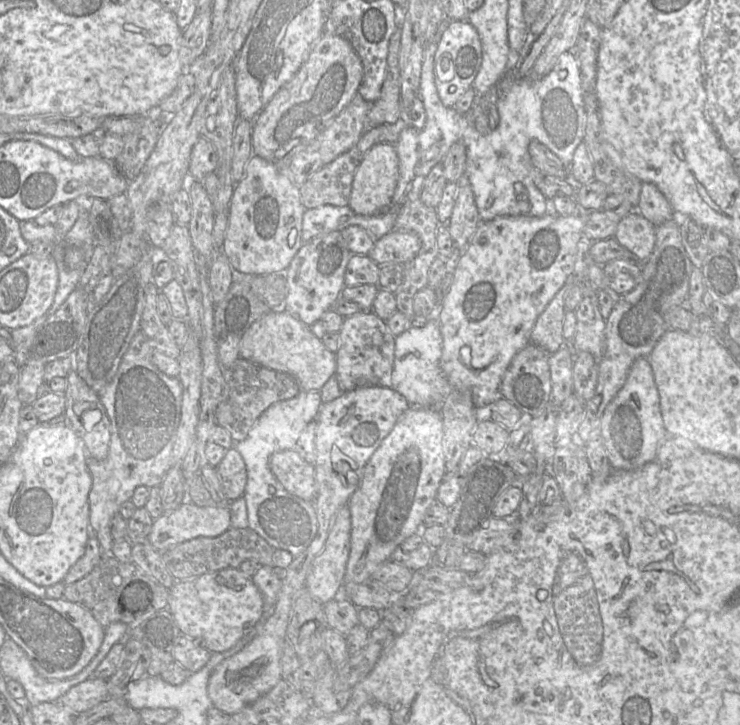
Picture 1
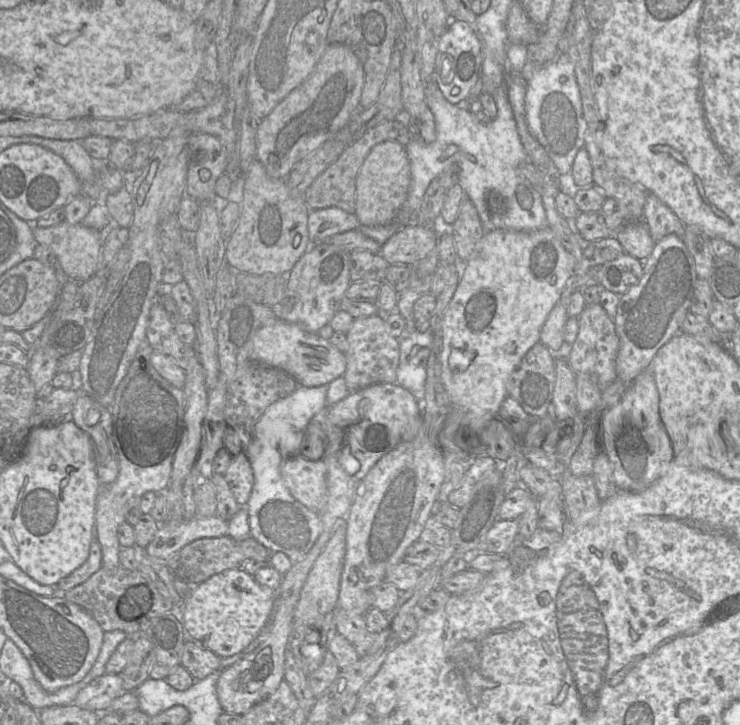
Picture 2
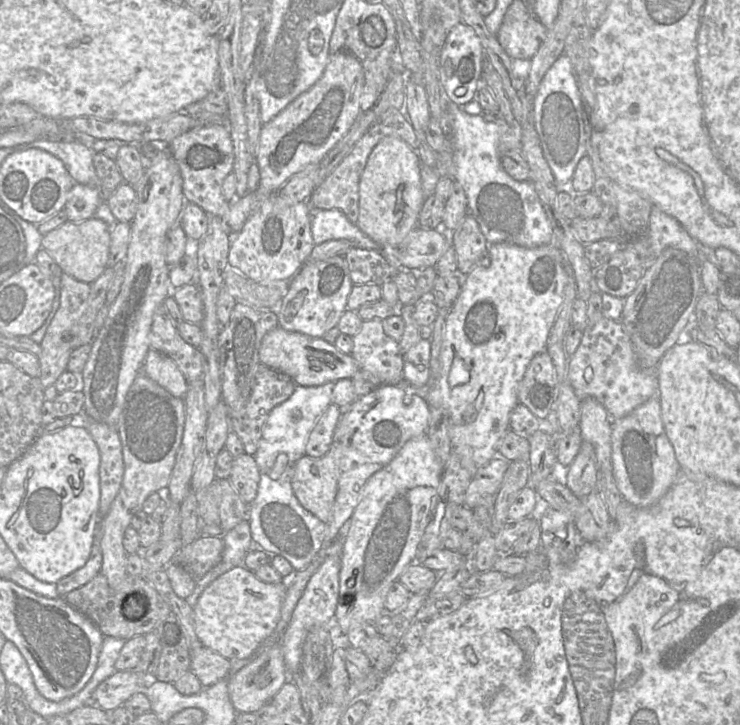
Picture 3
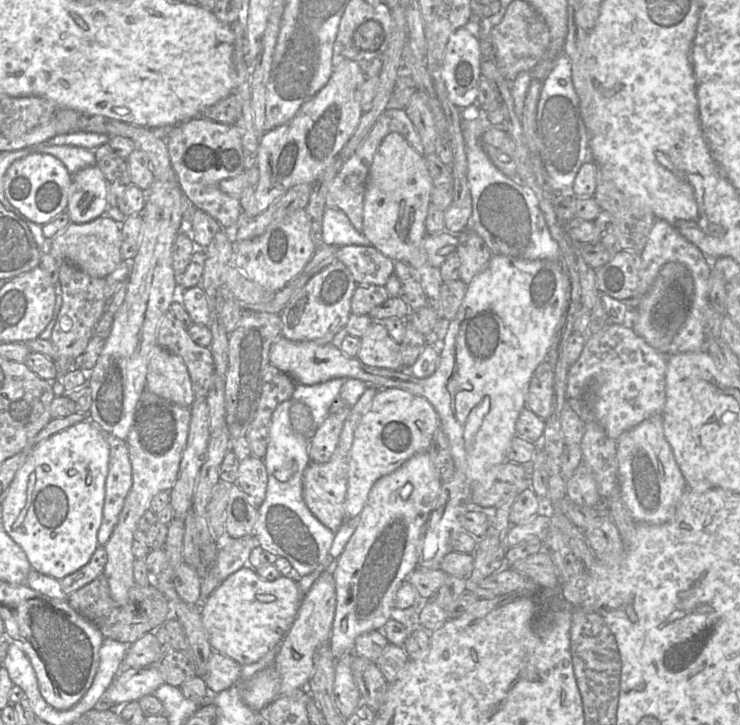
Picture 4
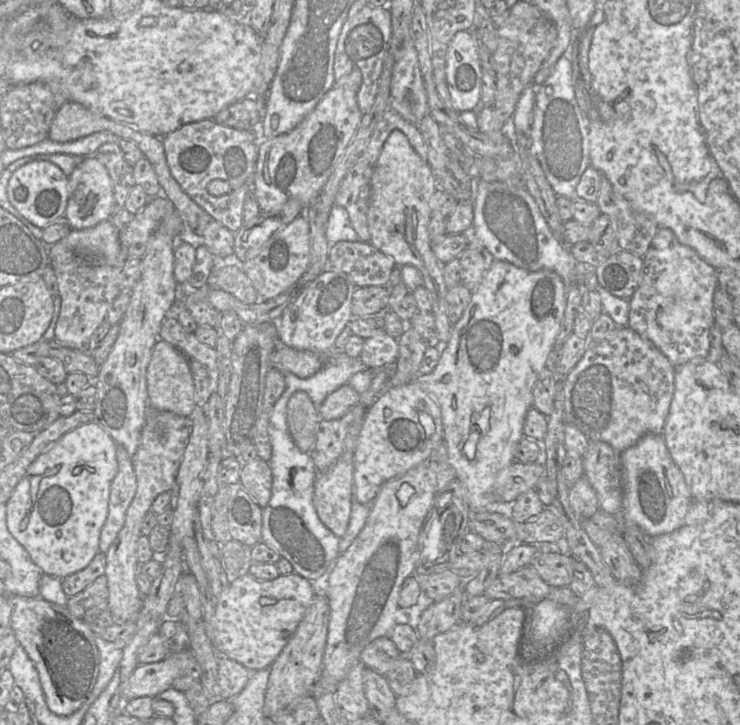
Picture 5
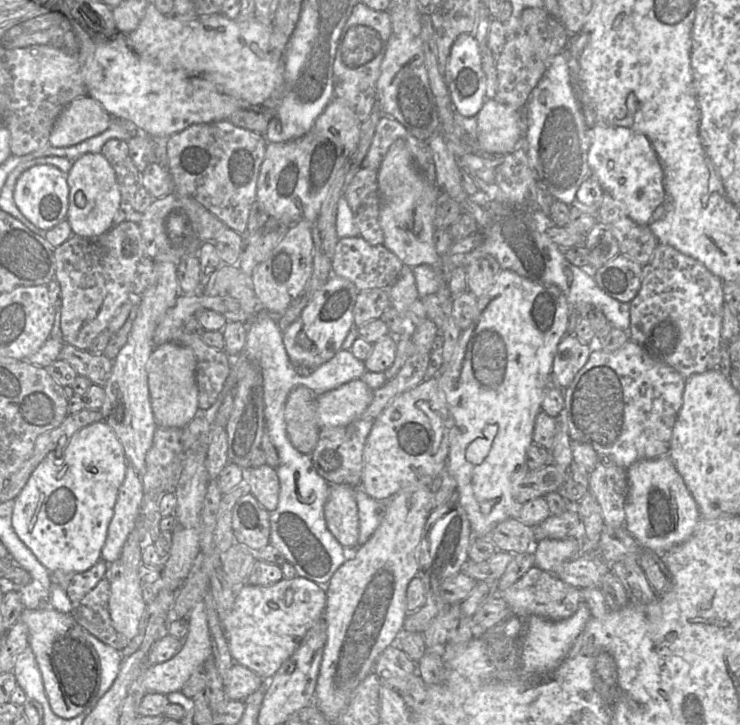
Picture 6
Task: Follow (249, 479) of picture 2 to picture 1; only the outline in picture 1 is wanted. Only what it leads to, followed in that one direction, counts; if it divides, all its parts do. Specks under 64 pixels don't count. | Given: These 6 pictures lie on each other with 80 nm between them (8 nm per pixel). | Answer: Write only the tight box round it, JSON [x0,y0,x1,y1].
[215,448,247,501]

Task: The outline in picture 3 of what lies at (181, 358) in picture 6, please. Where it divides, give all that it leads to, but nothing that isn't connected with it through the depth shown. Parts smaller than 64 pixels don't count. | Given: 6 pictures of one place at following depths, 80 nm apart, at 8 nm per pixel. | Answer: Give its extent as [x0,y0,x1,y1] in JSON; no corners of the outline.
[143,349,188,399]

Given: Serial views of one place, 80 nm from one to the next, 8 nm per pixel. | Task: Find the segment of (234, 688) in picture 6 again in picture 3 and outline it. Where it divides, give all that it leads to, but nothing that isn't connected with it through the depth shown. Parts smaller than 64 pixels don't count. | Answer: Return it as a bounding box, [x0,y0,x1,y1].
[190,646,230,688]

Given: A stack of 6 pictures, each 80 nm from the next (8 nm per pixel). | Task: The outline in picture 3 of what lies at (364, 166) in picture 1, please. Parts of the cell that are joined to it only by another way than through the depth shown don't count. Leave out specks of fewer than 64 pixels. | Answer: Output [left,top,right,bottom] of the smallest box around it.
[359,136,424,247]

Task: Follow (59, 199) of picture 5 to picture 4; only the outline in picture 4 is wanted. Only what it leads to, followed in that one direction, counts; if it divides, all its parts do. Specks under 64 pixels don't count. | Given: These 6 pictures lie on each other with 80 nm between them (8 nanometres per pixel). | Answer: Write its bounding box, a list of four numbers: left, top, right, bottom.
[4,153,72,225]

